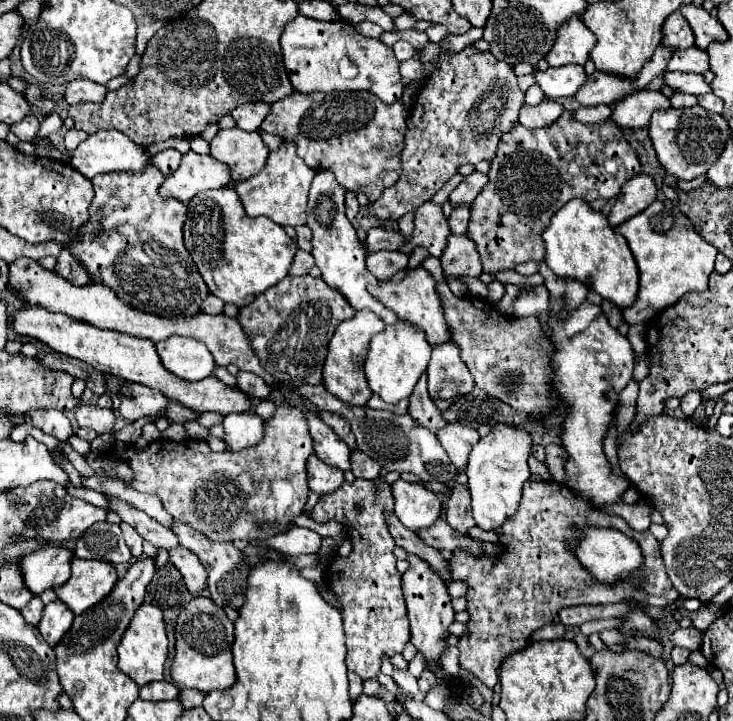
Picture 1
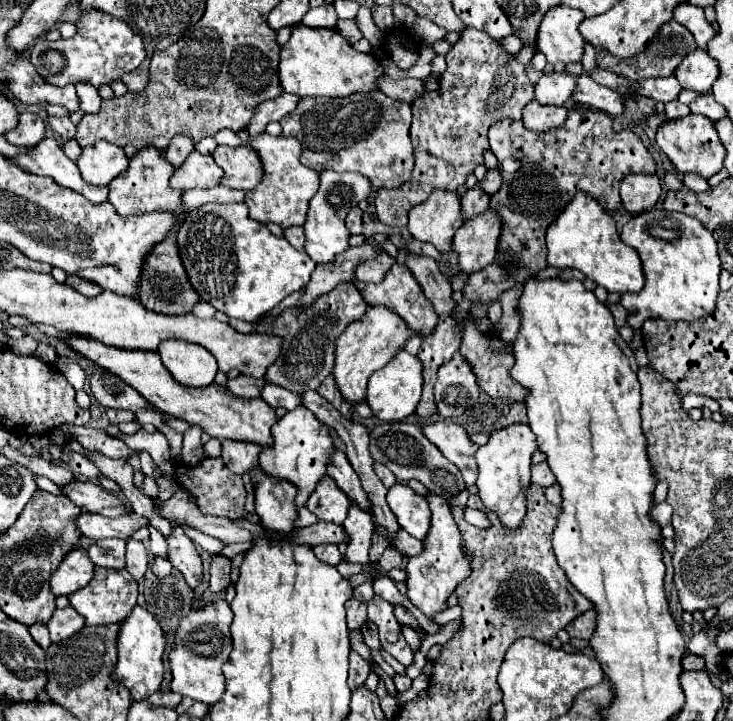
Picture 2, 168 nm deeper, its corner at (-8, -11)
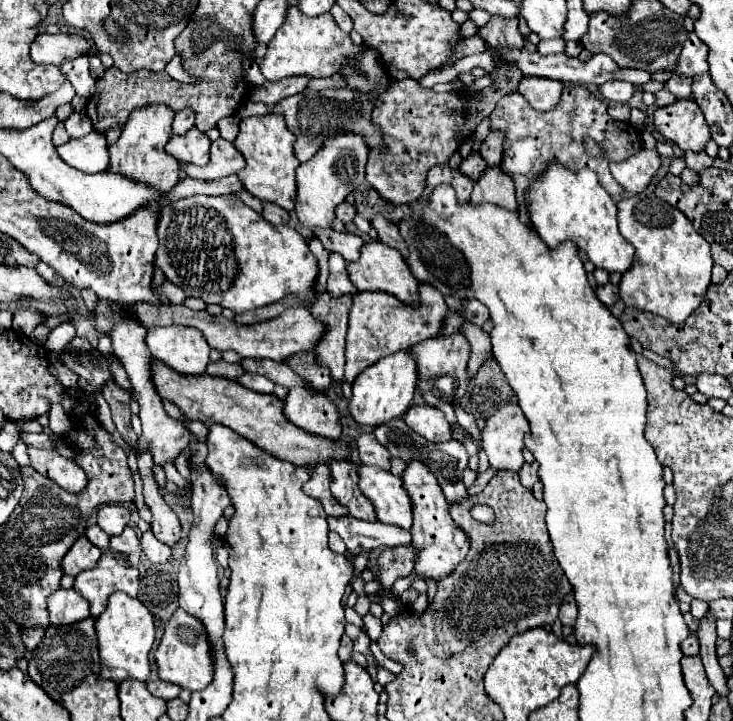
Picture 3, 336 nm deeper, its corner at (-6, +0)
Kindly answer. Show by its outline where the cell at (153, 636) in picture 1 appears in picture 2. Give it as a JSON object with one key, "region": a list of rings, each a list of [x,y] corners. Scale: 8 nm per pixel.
{"region":[[[135,607],[131,615],[121,623],[119,627],[119,639],[117,639],[117,665],[111,673],[111,677],[125,685],[131,691],[131,697],[141,701],[149,695],[159,691],[159,685],[163,681],[163,651],[165,651],[165,637],[163,629],[157,623],[157,619],[147,613],[141,607]]]}

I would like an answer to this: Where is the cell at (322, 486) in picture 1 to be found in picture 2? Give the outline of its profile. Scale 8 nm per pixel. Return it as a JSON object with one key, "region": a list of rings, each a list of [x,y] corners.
{"region":[[[323,477],[317,485],[317,489],[313,491],[313,495],[307,501],[307,509],[319,519],[319,521],[329,521],[329,523],[337,523],[341,525],[347,517],[351,501],[347,499],[347,495],[343,495],[343,491],[339,491],[337,483],[331,477]]]}

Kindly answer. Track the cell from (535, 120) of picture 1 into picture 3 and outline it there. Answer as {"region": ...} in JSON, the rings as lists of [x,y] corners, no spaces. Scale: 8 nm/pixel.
{"region":[[[525,76],[519,84],[519,94],[531,104],[533,110],[549,112],[559,104],[563,94],[563,84],[557,80]]]}

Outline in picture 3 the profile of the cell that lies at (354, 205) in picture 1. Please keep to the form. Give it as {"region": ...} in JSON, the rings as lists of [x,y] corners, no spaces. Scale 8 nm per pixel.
{"region":[[[343,202],[343,204],[337,208],[337,218],[339,218],[341,222],[345,222],[345,224],[353,222],[353,218],[355,218],[355,206],[349,204],[349,202]]]}

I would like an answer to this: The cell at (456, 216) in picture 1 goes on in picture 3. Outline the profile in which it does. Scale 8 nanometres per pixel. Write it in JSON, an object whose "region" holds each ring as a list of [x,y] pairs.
{"region":[[[475,152],[475,154],[471,154],[467,160],[463,160],[463,162],[461,162],[459,170],[461,170],[467,178],[471,178],[473,182],[477,182],[477,180],[481,178],[481,174],[483,174],[485,166],[487,166],[487,164],[485,164],[485,160],[481,160],[479,152]]]}

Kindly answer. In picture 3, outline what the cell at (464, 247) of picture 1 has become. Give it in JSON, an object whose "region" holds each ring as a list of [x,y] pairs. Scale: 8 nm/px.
{"region":[[[487,168],[485,176],[475,184],[469,204],[495,204],[509,212],[517,210],[517,200],[513,192],[513,182],[499,168]]]}

